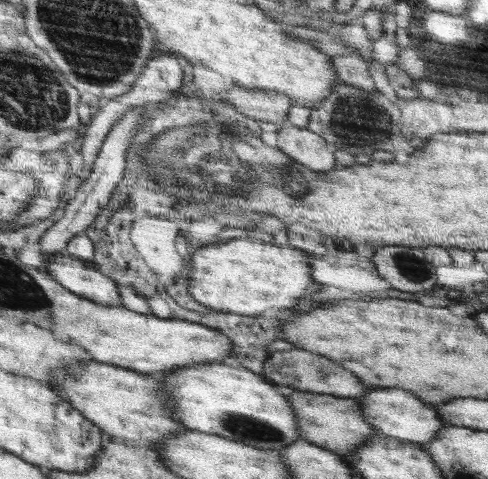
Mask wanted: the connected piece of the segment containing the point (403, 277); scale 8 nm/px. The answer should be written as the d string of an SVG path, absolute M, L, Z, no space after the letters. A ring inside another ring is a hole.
M386 246L372 260L396 290L420 292L430 290L437 282L436 267L426 260L421 248Z

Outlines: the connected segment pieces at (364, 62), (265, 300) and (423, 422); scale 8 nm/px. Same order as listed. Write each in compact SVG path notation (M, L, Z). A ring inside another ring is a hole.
M350 51L342 56L334 56L333 62L340 82L359 87L366 93L377 92L368 69L368 59Z
M232 240L228 244L192 248L192 268L188 292L212 310L235 312L236 314L262 314L268 308L290 310L302 296L316 294L320 284L312 280L310 256L298 248L272 246L258 240Z
M386 388L386 390L374 390L374 394L364 394L356 399L362 408L362 415L366 421L372 423L372 427L386 437L394 437L403 441L417 443L430 442L438 436L438 430L446 428L446 422L438 417L436 404L422 402L414 392L400 390L400 388Z

